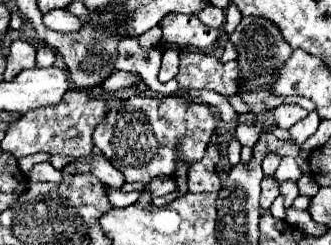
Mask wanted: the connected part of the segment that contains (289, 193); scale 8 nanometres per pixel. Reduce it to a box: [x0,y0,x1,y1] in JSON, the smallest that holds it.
[279,181,299,207]

